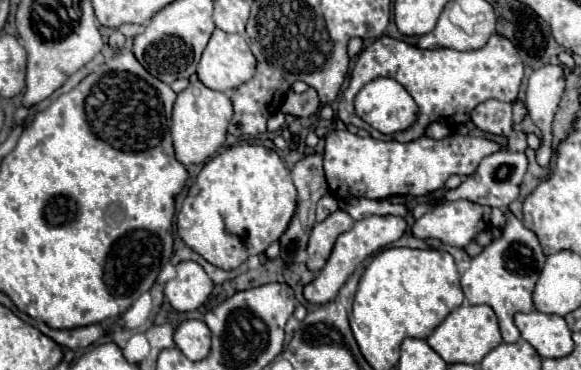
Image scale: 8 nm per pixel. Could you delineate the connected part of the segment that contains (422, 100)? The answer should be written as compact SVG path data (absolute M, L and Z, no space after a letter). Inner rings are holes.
M493 34L483 48L471 50L471 52L459 52L451 48L421 50L403 40L381 36L359 54L359 60L355 62L351 72L349 88L339 97L337 115L345 124L365 128L377 140L411 142L423 136L423 130L429 122L441 122L447 126L467 122L471 110L483 100L495 98L503 102L513 102L517 98L521 80L523 80L523 60L517 54L515 44L501 34ZM375 78L393 78L411 94L411 98L417 102L417 108L419 108L417 120L413 122L413 126L389 136L389 134L381 134L355 114L353 100L357 92Z

